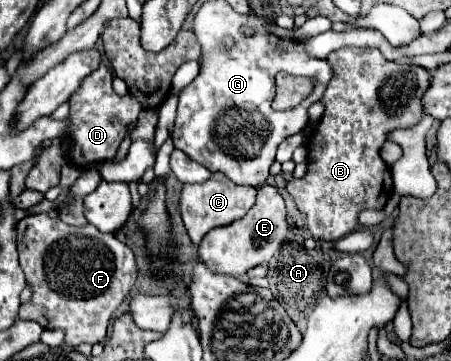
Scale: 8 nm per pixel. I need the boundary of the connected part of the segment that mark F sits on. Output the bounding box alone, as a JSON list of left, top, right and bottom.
[16,214,138,344]

